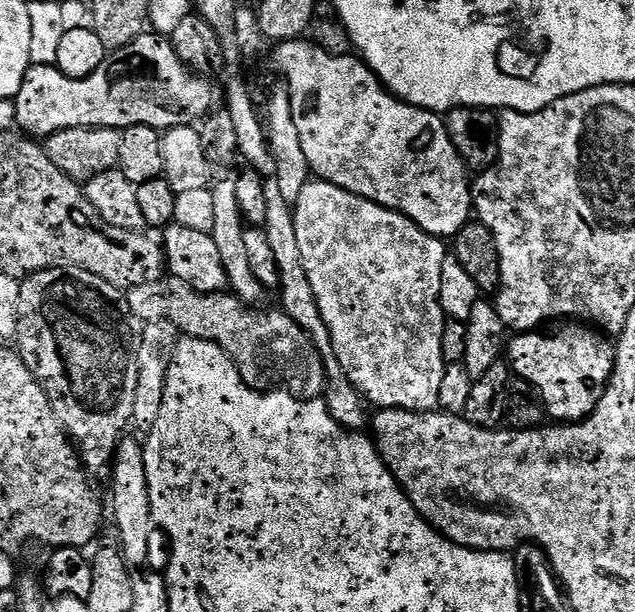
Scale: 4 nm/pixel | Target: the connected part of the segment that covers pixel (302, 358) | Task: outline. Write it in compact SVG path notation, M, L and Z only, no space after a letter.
M163 277L159 281L151 281L147 285L130 287L127 298L131 305L131 313L146 324L151 321L171 321L181 330L182 336L191 339L202 339L219 345L233 358L233 364L239 369L239 377L251 389L256 391L285 391L296 399L319 399L325 393L325 363L313 343L313 338L295 323L287 312L280 309L274 311L257 311L256 306L246 305L232 293L208 295L196 292L189 284L172 277Z

